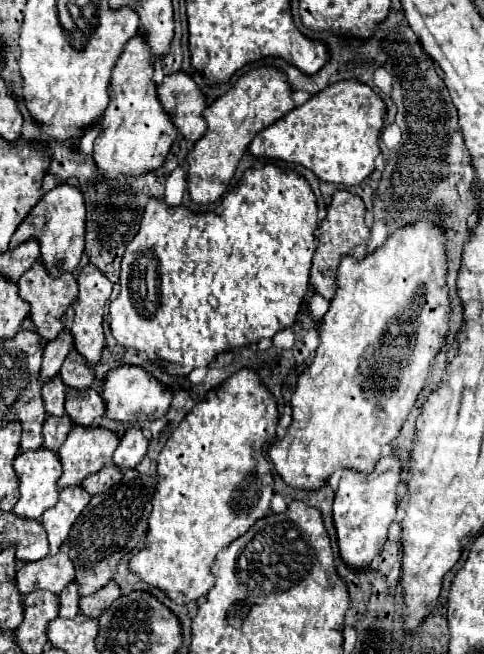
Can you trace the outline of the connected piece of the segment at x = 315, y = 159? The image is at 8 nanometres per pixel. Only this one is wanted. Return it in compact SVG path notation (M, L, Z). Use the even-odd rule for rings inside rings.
M341 80L337 84L327 86L323 92L311 96L303 106L291 110L275 124L263 128L251 142L249 152L255 158L277 158L293 164L301 164L303 168L311 170L319 180L331 182L331 184L343 184L343 186L357 186L361 184L373 170L373 162L377 158L379 150L379 134L383 128L387 108L383 100L369 88L367 84L359 80Z

